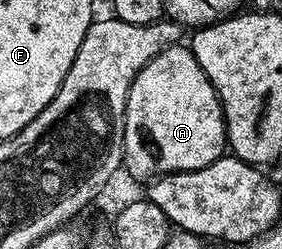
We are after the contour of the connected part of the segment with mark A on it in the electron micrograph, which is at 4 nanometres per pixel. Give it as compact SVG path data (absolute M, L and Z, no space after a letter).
M188 47L165 48L131 82L131 90L125 103L125 154L124 171L129 171L137 180L163 176L171 172L199 170L215 162L227 148L225 138L225 112L215 86L203 74L199 62Z

